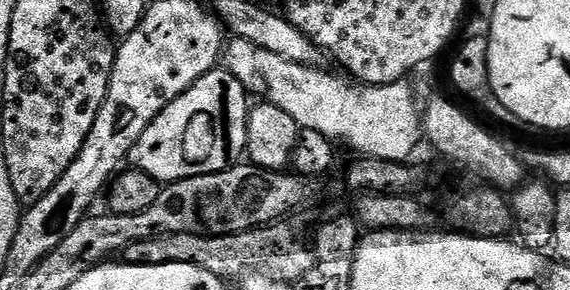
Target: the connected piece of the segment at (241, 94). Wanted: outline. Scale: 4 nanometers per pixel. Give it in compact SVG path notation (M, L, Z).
M215 68L200 76L200 80L176 96L176 100L148 124L144 136L136 140L129 157L133 169L143 170L159 184L227 169L232 162L230 154L238 160L246 152L246 97L248 91L242 81L225 68Z

